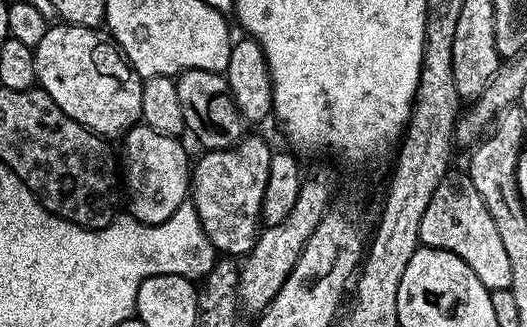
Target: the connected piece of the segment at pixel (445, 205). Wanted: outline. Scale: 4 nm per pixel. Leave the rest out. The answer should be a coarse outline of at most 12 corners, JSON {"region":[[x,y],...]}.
{"region":[[468,174],[443,177],[420,246],[450,251],[487,290],[511,260]]}

